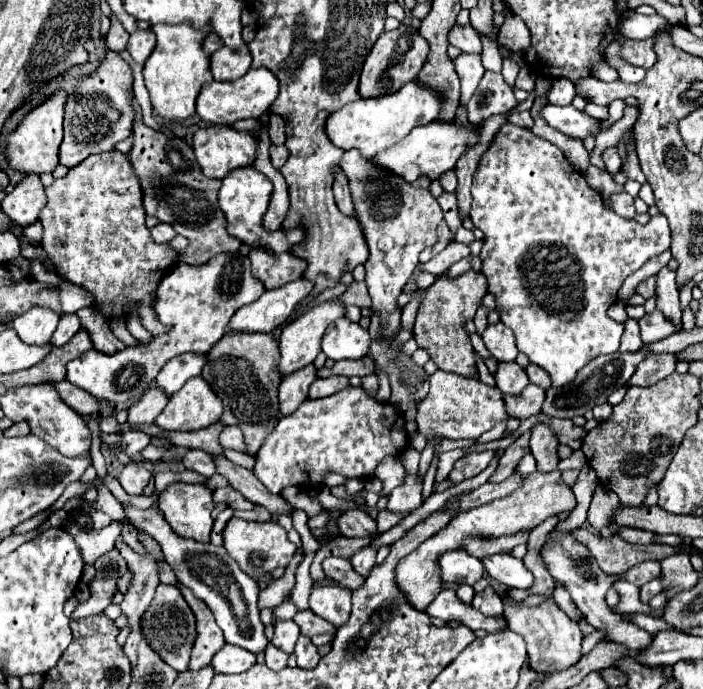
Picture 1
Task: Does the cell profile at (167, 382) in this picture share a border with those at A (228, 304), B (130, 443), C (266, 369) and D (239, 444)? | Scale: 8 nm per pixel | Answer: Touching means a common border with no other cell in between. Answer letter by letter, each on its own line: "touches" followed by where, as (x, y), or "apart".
A: touches (173, 358)
B: apart
C: touches (205, 364)
D: apart

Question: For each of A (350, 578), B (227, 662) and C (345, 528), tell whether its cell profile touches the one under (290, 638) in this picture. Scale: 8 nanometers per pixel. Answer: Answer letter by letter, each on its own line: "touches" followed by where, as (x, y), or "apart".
A: apart
B: apart
C: apart

